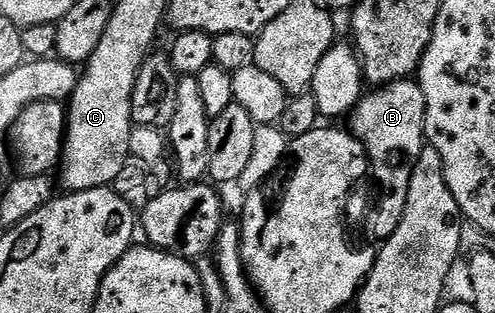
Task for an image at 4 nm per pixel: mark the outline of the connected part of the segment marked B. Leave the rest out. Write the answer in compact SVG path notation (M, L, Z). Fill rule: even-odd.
M413 79L392 81L390 85L382 85L369 92L362 96L352 111L351 132L361 140L369 156L371 177L381 184L381 202L373 213L373 233L378 242L384 243L399 225L399 219L403 219L413 164L427 145L425 100L421 86Z

